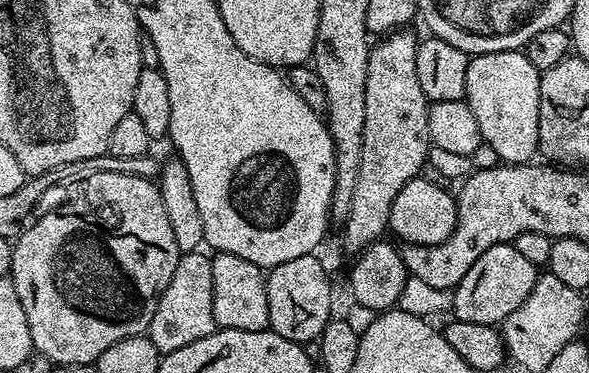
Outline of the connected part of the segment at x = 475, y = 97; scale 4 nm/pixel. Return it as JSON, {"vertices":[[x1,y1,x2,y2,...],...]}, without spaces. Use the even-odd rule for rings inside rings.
{"vertices":[[525,51,489,52,483,56,475,56,468,66,468,82,464,97,469,104,472,114,476,114,476,123,480,126,485,147,491,148,502,164,528,164,539,155,538,151,538,122,542,118,540,106,541,75,528,62]]}

